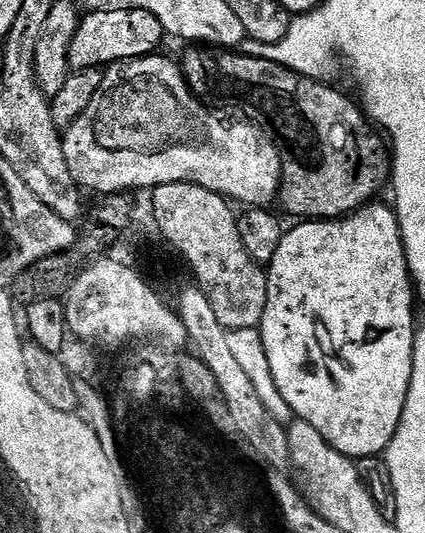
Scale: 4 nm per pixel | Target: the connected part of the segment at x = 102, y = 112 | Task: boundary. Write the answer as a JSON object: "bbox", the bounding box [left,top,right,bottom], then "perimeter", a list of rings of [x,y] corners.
{"bbox":[62,53,283,208],"perimeter":[[[163,53],[146,55],[144,59],[124,59],[121,63],[112,63],[110,67],[103,71],[101,89],[97,89],[93,101],[89,101],[89,109],[85,109],[85,113],[81,113],[81,117],[77,117],[77,121],[73,121],[62,136],[65,161],[69,165],[69,173],[73,173],[75,182],[79,184],[80,188],[88,189],[87,187],[92,187],[93,190],[100,191],[100,196],[103,197],[130,192],[130,187],[154,189],[170,183],[196,183],[213,193],[223,196],[228,201],[234,201],[236,204],[238,204],[237,202],[247,203],[243,205],[248,208],[270,208],[278,200],[279,184],[283,181],[281,157],[279,151],[275,148],[274,141],[272,141],[270,135],[264,133],[250,121],[234,123],[233,120],[222,119],[221,116],[214,115],[211,111],[214,110],[208,104],[192,95],[191,86],[188,85],[187,78],[183,75],[182,66],[176,60],[174,63],[173,60],[166,59]]]}

